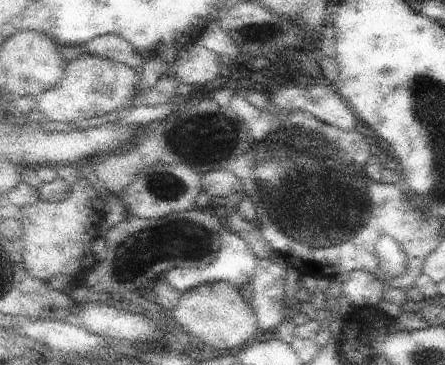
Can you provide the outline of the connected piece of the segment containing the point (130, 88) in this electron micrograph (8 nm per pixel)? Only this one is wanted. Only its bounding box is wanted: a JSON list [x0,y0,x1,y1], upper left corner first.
[33,55,140,124]

